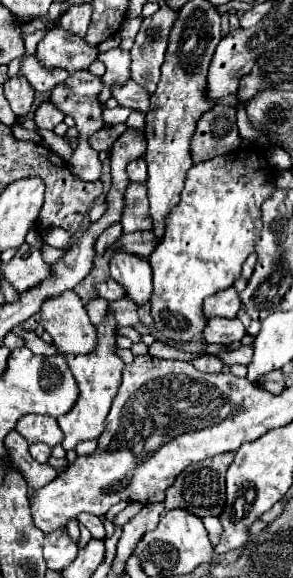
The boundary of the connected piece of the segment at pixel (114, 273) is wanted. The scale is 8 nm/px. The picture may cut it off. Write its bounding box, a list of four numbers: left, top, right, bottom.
[110,250,152,304]

